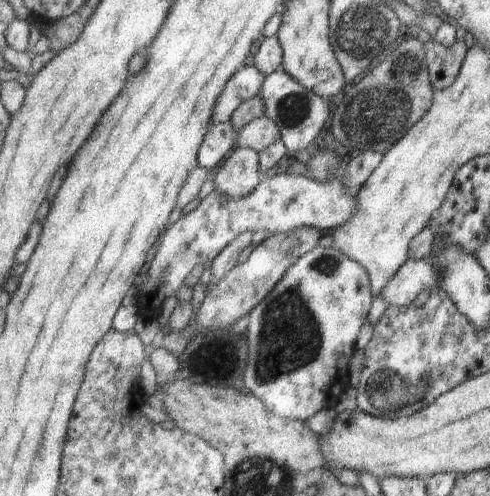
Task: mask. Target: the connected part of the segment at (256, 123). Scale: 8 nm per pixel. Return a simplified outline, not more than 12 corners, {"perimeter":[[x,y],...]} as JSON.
{"perimeter":[[267,116],[236,135],[239,147],[258,154],[281,140],[278,124]]}

